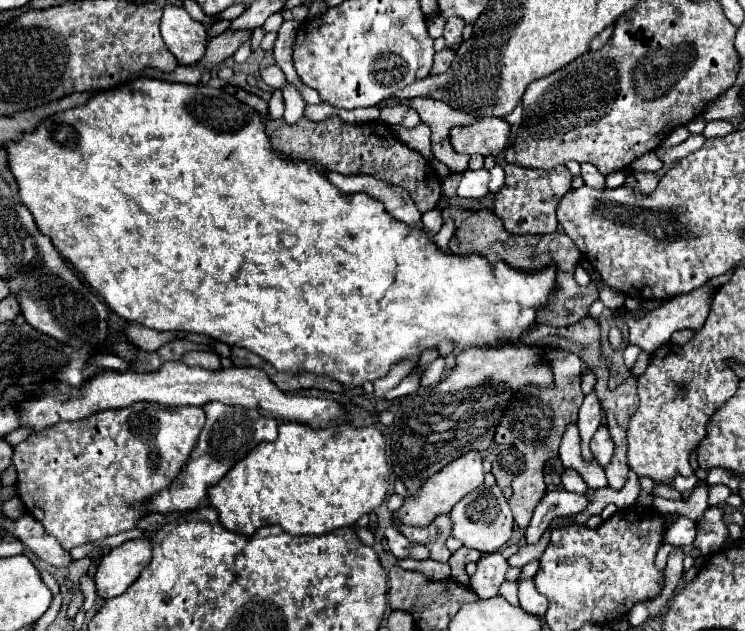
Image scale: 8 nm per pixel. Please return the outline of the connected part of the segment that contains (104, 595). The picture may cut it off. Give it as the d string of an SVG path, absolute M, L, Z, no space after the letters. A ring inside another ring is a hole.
M147 538L127 540L113 548L99 562L95 572L97 594L101 600L115 598L125 592L151 562L151 542Z

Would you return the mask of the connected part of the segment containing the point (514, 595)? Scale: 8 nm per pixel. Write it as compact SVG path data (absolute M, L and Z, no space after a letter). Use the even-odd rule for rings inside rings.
M504 581L498 594L503 596L513 606L519 606L518 584L515 581Z

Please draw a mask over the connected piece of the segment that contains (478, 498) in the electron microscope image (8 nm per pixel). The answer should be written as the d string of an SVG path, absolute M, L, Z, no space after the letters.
M481 484L477 490L469 492L463 500L459 500L449 514L453 520L453 538L461 540L467 548L477 548L481 552L497 552L511 538L513 514L499 486Z

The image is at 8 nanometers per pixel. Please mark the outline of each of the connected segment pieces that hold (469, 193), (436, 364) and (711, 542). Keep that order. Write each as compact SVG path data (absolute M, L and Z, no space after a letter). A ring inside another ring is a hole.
M467 170L463 172L463 178L457 188L457 196L461 198L481 198L489 192L489 170Z
M441 356L437 357L431 363L421 376L421 386L422 387L433 387L437 382L441 381L441 376L443 376L445 370L445 358Z
M719 506L707 508L703 518L697 522L695 544L703 556L709 556L719 550L719 546L729 538L729 530L723 524L723 510Z

